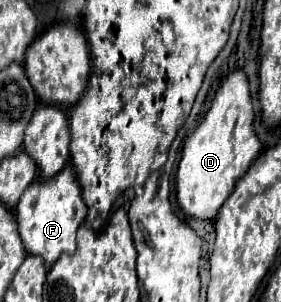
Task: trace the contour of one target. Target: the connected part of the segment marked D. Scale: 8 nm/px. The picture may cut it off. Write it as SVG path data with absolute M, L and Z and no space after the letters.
M238 68L220 82L204 120L184 142L182 158L176 170L176 196L180 208L188 216L212 220L232 192L234 182L244 174L244 170L248 170L260 150L262 144L254 132L250 82L246 72Z

